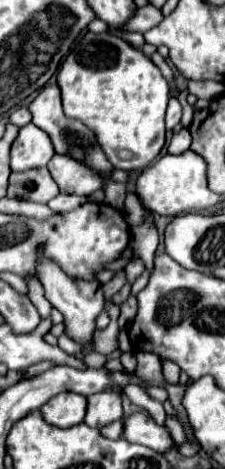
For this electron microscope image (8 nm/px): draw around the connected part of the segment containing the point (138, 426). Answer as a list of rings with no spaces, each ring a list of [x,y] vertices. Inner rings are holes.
[[[137,412],[137,414],[131,414],[129,418],[123,420],[125,422],[125,430],[123,430],[123,438],[133,442],[133,444],[143,444],[143,446],[149,446],[153,450],[159,450],[159,452],[169,452],[173,450],[177,444],[175,440],[171,438],[169,430],[161,424],[157,424],[149,414],[145,412]]]

